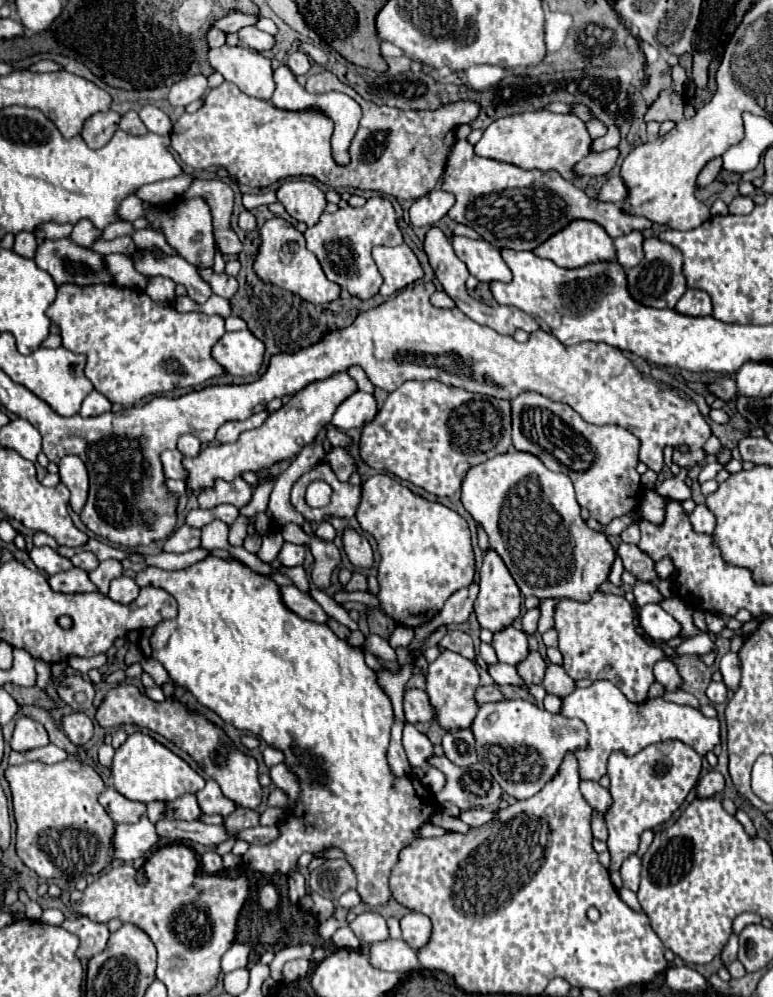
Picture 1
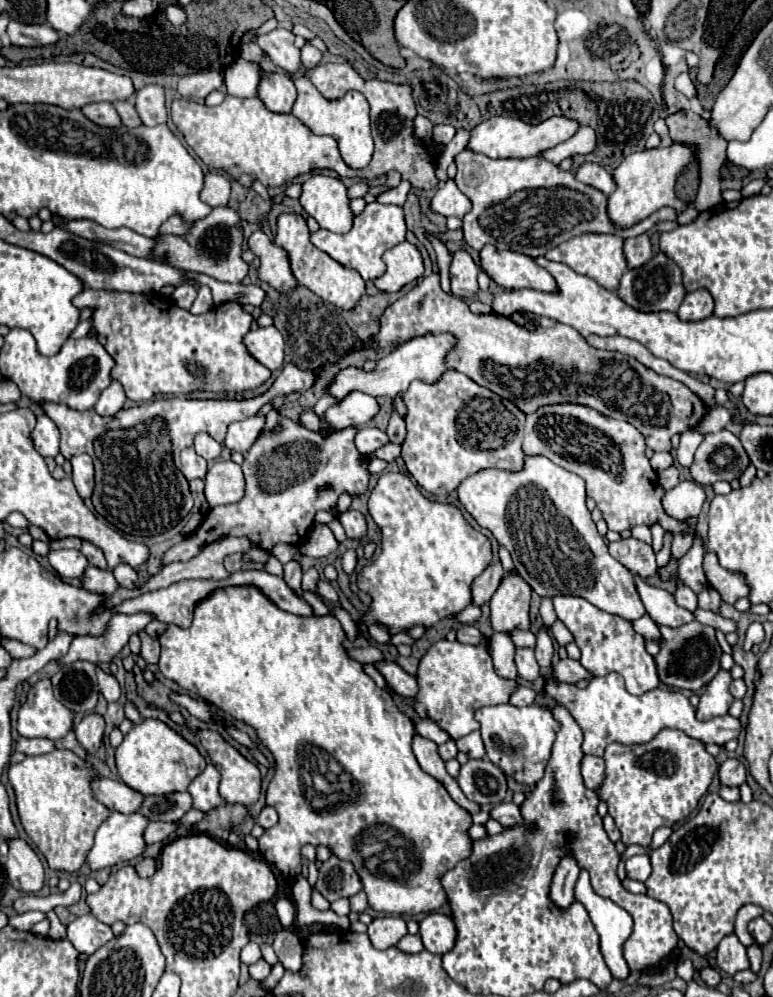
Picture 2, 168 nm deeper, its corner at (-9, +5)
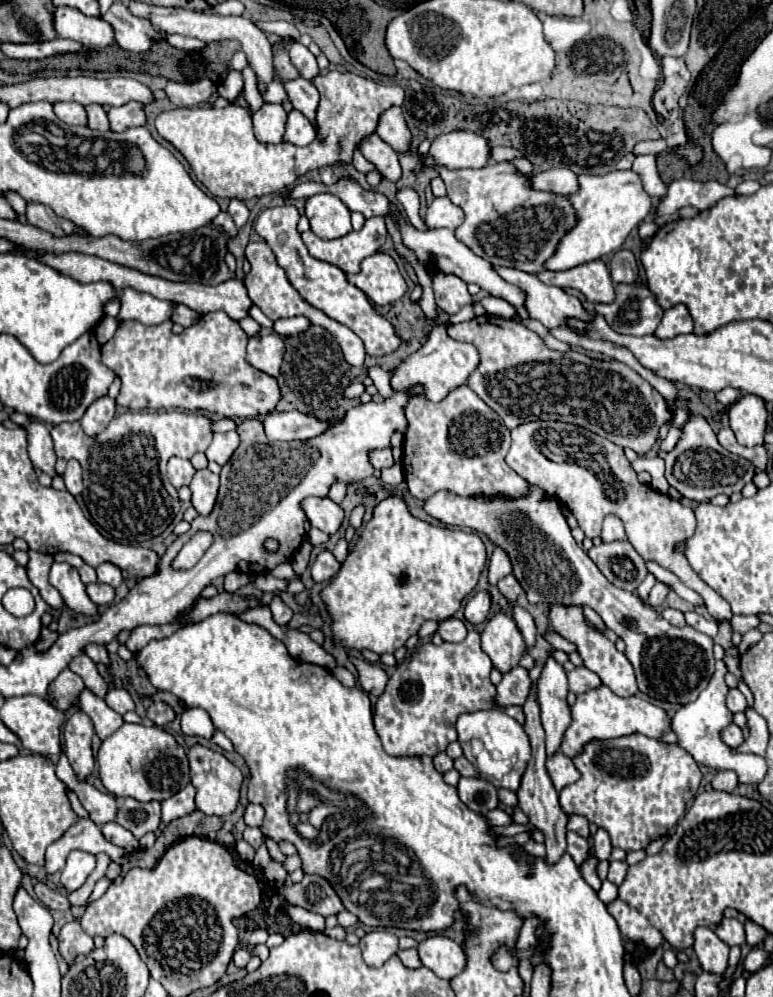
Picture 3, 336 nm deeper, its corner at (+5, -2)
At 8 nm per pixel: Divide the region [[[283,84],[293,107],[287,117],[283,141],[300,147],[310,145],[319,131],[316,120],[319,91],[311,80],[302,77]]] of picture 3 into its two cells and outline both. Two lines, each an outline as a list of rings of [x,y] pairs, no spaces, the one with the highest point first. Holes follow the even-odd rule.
[[[302,77],[283,82],[283,84],[293,109],[297,109],[299,113],[310,120],[310,124],[313,125],[313,129],[317,133],[319,131],[316,120],[319,104],[318,89],[311,83],[311,80]]]
[[[293,109],[287,117],[283,141],[304,147],[315,141],[316,132],[313,125],[297,109]]]

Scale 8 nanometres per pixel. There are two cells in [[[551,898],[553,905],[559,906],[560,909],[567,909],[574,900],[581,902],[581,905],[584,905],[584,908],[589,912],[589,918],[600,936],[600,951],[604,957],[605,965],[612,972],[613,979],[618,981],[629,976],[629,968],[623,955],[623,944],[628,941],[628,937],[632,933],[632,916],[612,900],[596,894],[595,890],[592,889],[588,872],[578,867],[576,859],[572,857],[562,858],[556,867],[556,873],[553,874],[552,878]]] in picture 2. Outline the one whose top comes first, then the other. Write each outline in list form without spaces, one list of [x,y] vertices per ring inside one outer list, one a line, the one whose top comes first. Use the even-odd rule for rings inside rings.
[[[572,857],[562,858],[556,873],[553,874],[551,885],[551,898],[555,906],[560,909],[567,909],[575,900],[575,886],[580,874],[580,868],[576,859]]]
[[[580,869],[575,886],[575,900],[581,902],[581,905],[584,905],[584,908],[589,912],[589,918],[592,920],[593,926],[595,926],[600,936],[601,954],[604,957],[605,965],[612,972],[613,979],[615,981],[625,979],[629,976],[629,968],[626,960],[624,960],[623,944],[628,941],[628,937],[632,933],[632,916],[624,908],[612,902],[612,900],[598,896],[595,890],[592,889],[589,874],[586,870]]]

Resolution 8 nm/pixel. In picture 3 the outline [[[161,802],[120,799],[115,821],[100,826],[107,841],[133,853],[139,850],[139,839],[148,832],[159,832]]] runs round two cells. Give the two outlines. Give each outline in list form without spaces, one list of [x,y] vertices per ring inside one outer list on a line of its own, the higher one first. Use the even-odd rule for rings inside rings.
[[[128,797],[120,799],[115,823],[128,829],[138,840],[148,832],[159,832],[161,802],[137,801]]]
[[[115,821],[105,823],[105,825],[100,826],[100,828],[105,839],[113,843],[113,845],[122,847],[122,849],[130,853],[139,850],[139,840],[134,837],[132,832],[128,831],[128,829],[123,829],[122,826],[115,823]]]

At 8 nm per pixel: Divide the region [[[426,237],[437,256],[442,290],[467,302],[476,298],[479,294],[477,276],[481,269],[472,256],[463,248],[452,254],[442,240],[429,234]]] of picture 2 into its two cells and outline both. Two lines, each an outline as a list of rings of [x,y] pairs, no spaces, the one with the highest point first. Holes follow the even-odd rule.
[[[426,234],[427,239],[432,243],[437,256],[437,265],[439,266],[439,276],[441,288],[446,294],[451,294],[451,280],[449,278],[449,267],[452,262],[453,254],[449,252],[442,242],[433,235]]]
[[[460,248],[453,253],[449,267],[451,293],[469,302],[479,294],[477,276],[481,269],[466,250]]]

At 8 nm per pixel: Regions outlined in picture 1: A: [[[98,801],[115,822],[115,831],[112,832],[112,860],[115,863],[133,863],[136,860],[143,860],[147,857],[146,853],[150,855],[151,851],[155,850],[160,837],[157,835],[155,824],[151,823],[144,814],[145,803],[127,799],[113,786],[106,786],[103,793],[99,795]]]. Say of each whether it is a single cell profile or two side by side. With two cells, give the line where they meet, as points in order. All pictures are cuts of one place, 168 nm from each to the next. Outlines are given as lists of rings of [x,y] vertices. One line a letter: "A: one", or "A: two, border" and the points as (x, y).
A: two, border (143, 813), (135, 822), (115, 822)

